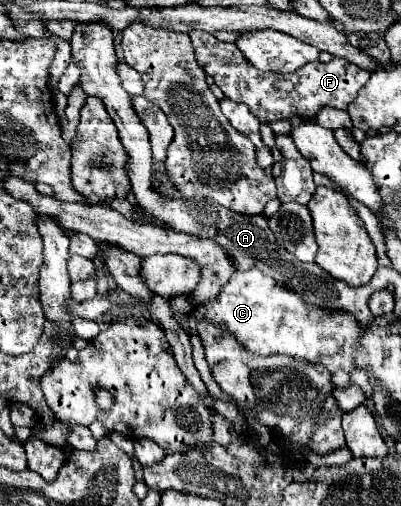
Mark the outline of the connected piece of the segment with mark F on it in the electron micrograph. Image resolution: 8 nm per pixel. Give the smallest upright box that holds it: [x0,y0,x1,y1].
[189,30,369,122]

